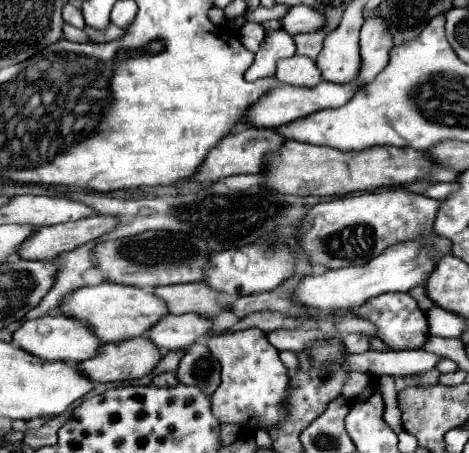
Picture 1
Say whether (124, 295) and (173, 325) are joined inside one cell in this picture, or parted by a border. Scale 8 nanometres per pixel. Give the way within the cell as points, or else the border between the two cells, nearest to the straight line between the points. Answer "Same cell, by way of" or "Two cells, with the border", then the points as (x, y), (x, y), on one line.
Two cells, with the border (144, 335), (154, 324), (156, 324), (156, 322), (159, 322), (165, 315), (167, 315), (167, 313)

